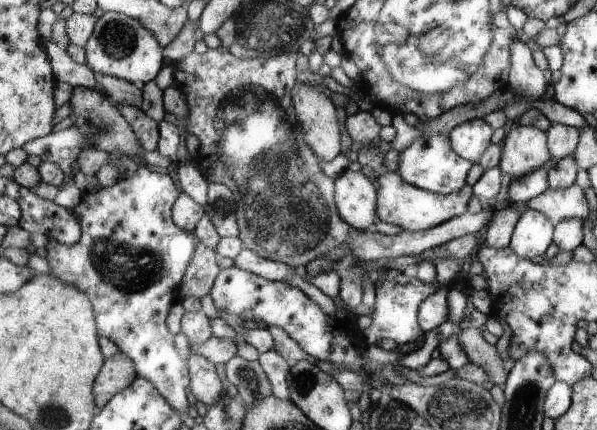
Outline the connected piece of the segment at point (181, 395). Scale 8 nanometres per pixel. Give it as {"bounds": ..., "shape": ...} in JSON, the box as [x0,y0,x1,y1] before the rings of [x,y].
{"bounds":[44,166,198,412],"shape":[[[149,166],[139,167],[136,173],[120,177],[111,186],[83,193],[81,202],[70,210],[82,228],[81,239],[72,245],[49,239],[44,246],[47,251],[44,258],[50,266],[51,276],[74,284],[92,301],[97,332],[112,340],[119,351],[127,354],[133,360],[137,374],[152,381],[161,396],[177,412],[189,412],[192,402],[187,402],[187,386],[191,382],[191,373],[188,363],[175,350],[175,335],[167,330],[169,308],[175,304],[177,288],[198,243],[195,233],[181,229],[175,222],[171,222],[171,208],[175,206],[181,193],[167,173],[157,174],[157,170]]]}

